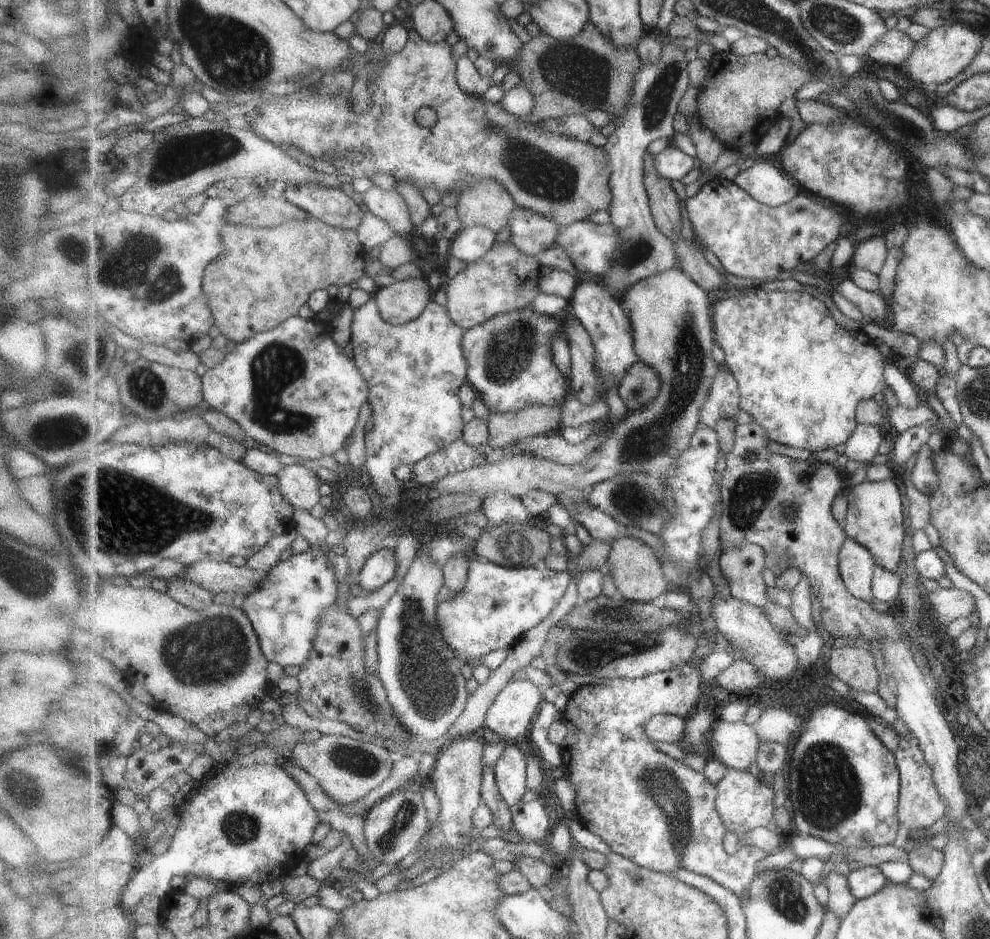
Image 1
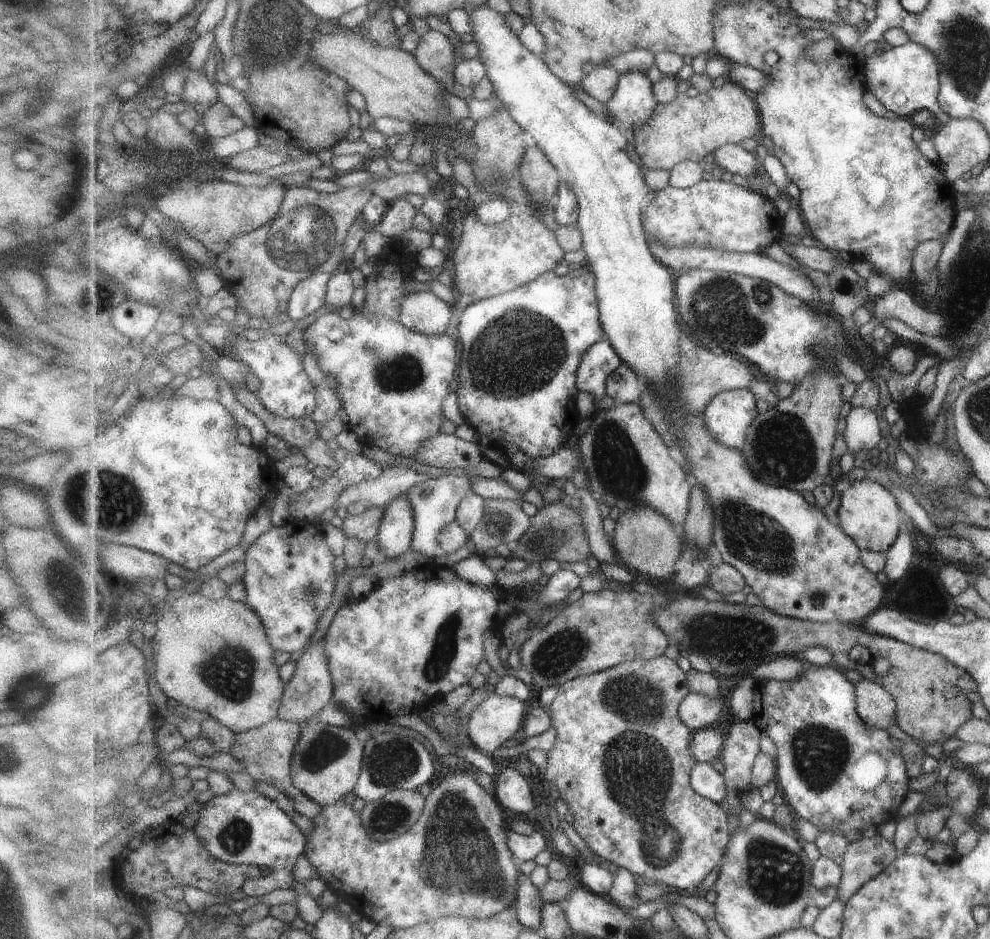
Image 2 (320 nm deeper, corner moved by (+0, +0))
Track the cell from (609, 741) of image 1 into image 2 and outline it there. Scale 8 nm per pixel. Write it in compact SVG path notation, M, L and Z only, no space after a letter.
M661 655L652 659L625 661L590 675L575 677L557 690L557 695L549 708L556 737L547 752L548 762L544 770L544 778L549 786L556 787L558 798L567 804L574 815L573 826L576 832L585 840L590 850L602 859L612 861L615 865L626 868L634 875L644 876L673 887L679 893L693 892L699 886L699 882L703 882L711 874L711 870L715 866L720 866L731 838L731 828L729 828L727 812L719 806L718 802L701 796L691 786L692 770L697 763L690 754L692 736L695 731L680 717L681 703L691 692L688 673L679 666L677 660Z

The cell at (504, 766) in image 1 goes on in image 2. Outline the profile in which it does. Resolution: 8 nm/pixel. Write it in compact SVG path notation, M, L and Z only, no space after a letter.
M515 768L501 769L494 778L492 791L501 805L513 812L528 815L533 811L539 812L529 782Z

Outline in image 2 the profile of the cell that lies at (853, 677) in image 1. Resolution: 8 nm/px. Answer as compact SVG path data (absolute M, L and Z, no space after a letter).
M858 675L853 677L861 718L878 729L889 730L893 724L898 726L896 698L883 685Z

